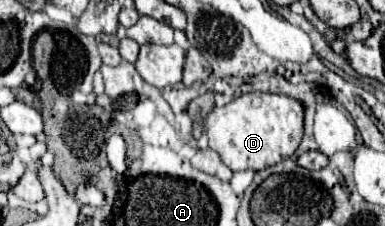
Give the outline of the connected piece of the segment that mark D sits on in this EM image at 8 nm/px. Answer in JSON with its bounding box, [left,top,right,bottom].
[205,92,303,170]

